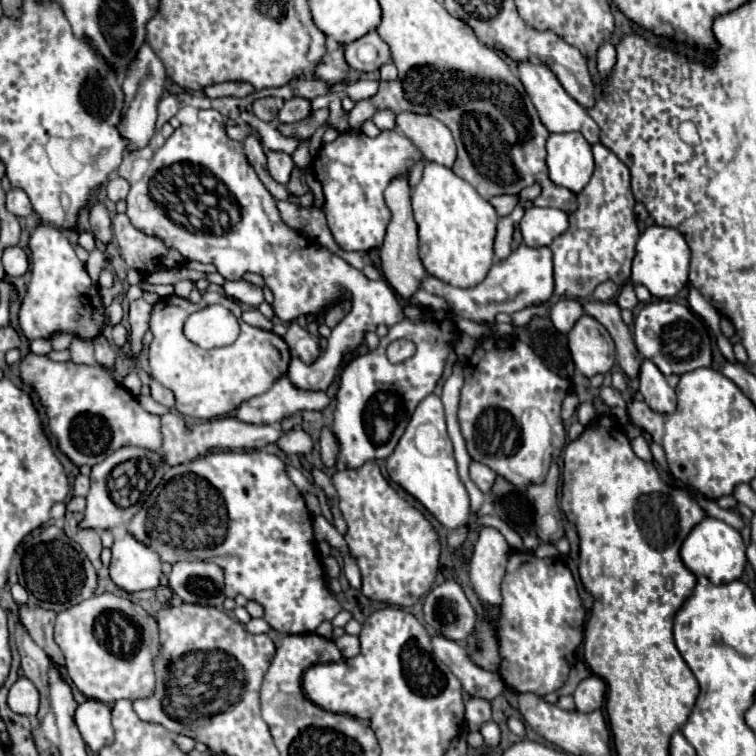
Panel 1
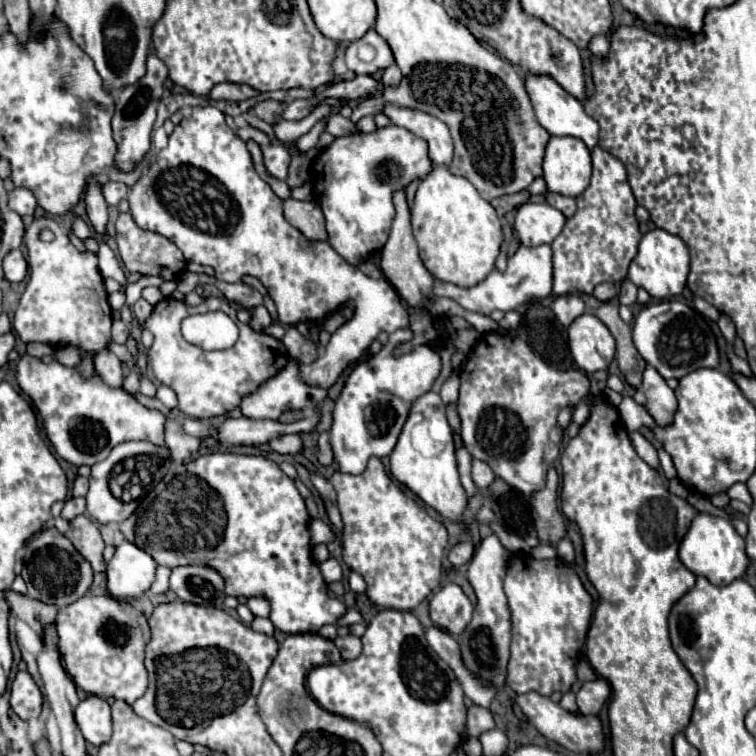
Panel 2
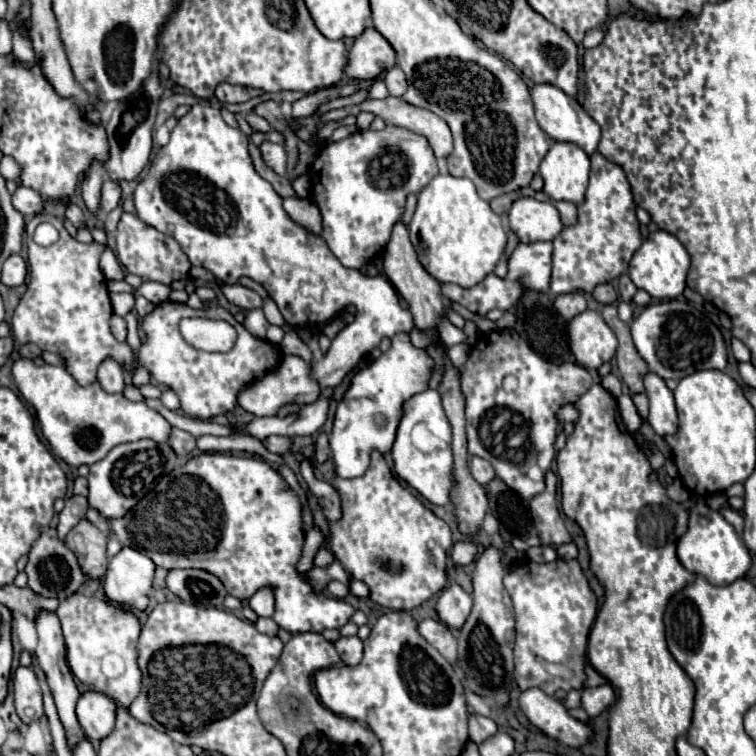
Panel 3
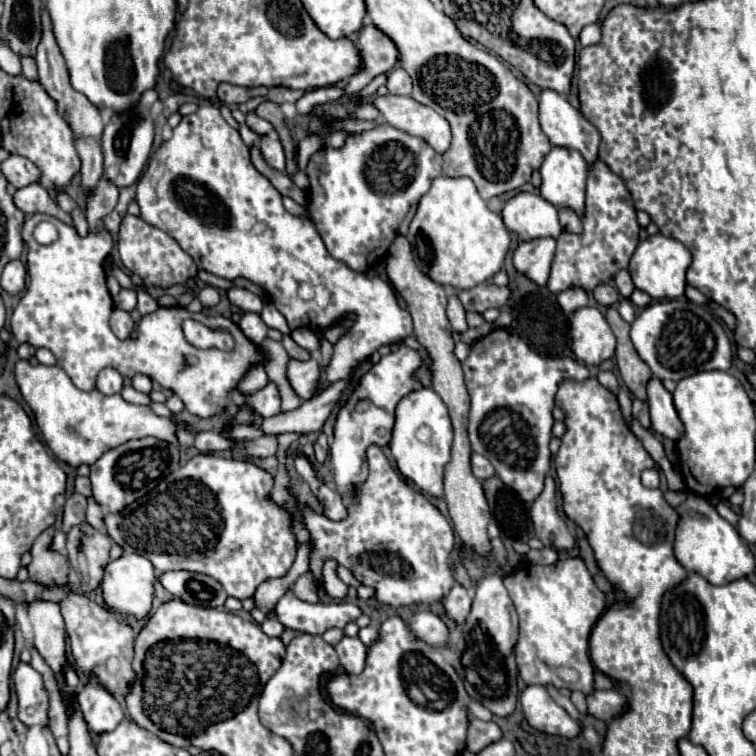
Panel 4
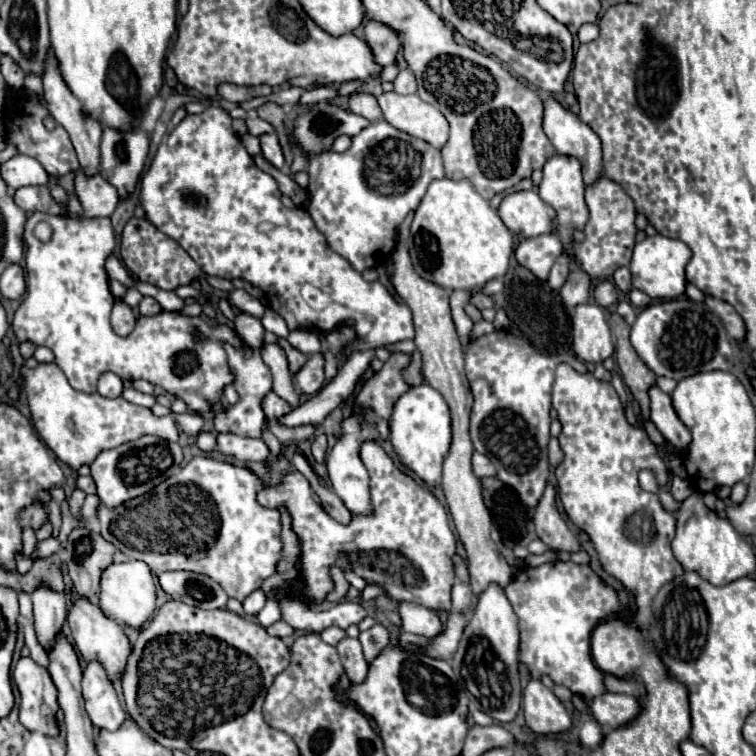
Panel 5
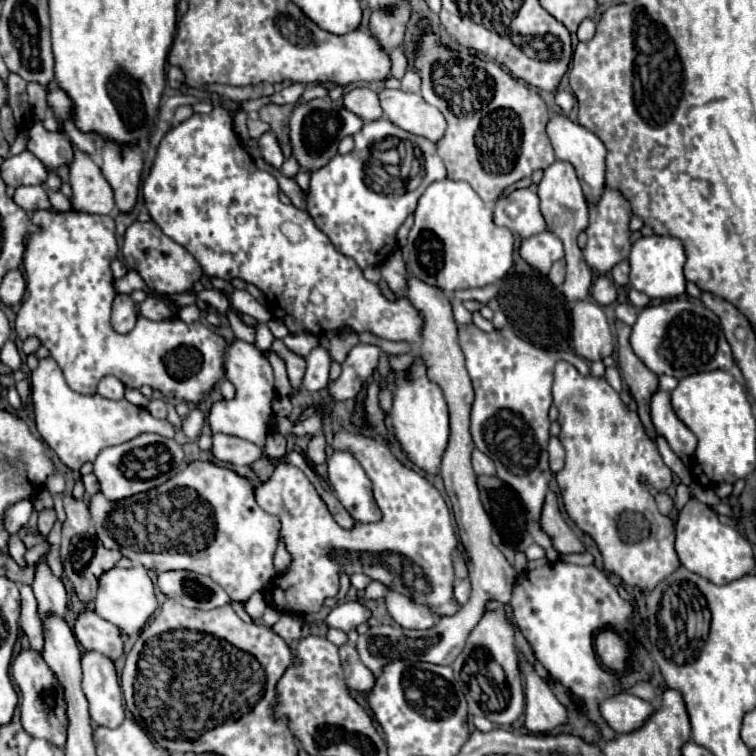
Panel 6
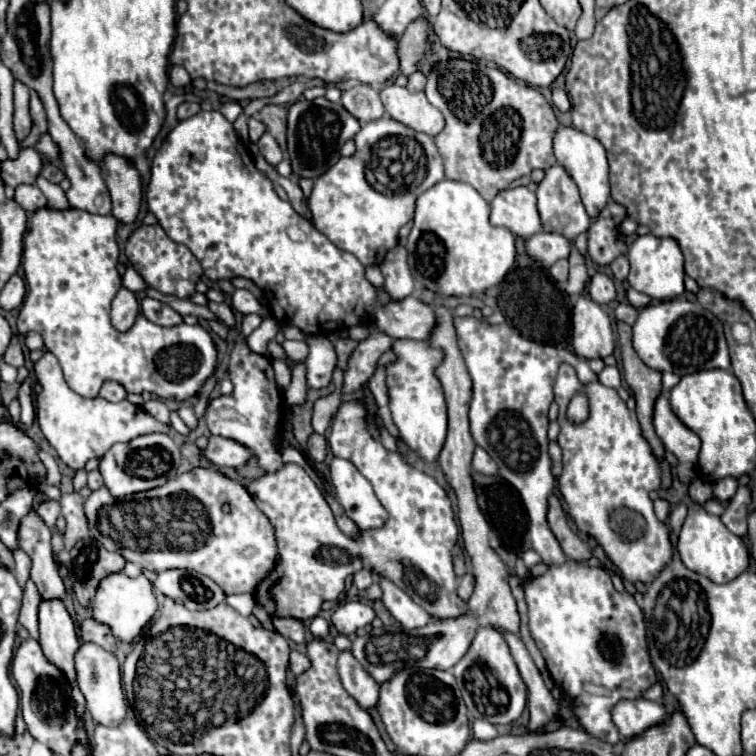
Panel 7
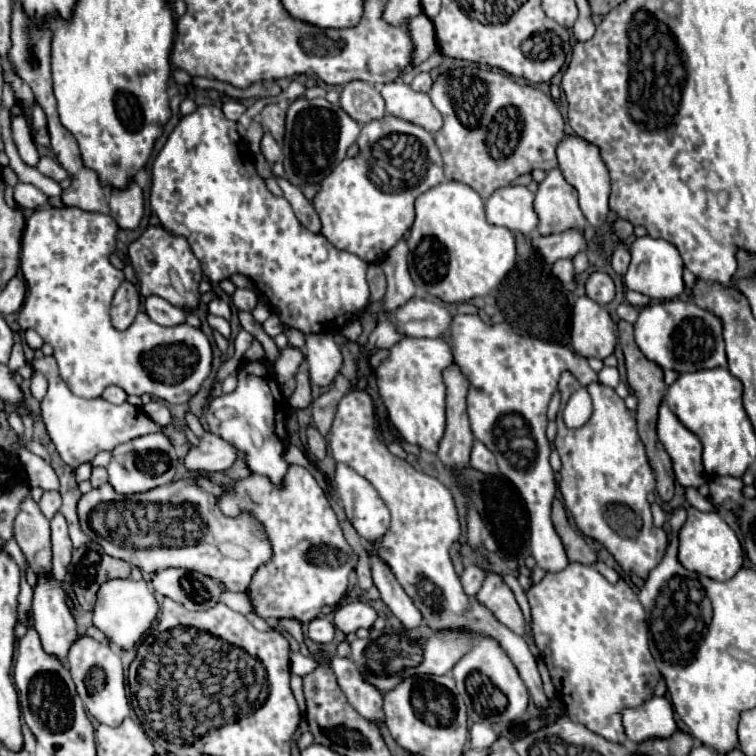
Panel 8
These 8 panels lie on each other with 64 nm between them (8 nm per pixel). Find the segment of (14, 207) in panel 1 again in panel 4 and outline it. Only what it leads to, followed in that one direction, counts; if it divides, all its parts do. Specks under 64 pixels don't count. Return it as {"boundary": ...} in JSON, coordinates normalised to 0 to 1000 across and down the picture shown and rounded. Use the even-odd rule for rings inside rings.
{"boundary":[[[40,243],[40,246],[24,249],[19,257],[19,270],[37,286],[42,286],[48,280],[58,280],[58,283],[69,283],[77,291],[95,299],[95,288],[85,278],[77,275],[77,270],[66,262],[66,257],[53,243]]]}

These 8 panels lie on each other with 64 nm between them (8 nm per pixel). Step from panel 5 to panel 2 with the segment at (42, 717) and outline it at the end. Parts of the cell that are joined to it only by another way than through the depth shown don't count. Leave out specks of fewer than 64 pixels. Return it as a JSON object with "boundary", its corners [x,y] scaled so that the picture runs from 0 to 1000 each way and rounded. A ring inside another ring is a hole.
{"boundary":[[[24,889],[21,899],[16,905],[16,921],[13,921],[13,934],[16,939],[29,950],[50,950],[56,939],[56,915],[45,905],[37,889]]]}

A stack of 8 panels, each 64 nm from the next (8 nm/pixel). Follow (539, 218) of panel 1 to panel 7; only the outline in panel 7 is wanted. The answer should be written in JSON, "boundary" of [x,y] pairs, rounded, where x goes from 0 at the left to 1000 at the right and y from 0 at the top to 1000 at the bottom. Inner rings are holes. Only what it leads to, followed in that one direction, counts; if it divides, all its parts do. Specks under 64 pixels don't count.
{"boundary":[[[693,246],[664,251],[648,267],[648,275],[651,299],[667,299],[693,317],[717,304],[717,291],[709,275],[709,257]]]}

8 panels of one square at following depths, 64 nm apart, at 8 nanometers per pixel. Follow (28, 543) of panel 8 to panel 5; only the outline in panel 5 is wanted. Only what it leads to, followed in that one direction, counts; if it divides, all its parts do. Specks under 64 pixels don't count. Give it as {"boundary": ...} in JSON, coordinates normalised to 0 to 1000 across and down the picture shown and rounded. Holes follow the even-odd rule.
{"boundary":[[[63,778],[42,783],[45,799],[45,833],[53,854],[66,862],[77,847],[77,839],[87,823],[87,788]]]}

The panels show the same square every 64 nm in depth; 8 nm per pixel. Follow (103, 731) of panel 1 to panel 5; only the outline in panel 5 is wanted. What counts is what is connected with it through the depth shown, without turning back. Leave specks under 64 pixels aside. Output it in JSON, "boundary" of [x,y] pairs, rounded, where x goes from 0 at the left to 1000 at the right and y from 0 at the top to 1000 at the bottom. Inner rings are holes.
{"boundary":[[[130,876],[114,878],[108,921],[114,929],[114,942],[130,966],[153,966],[164,955],[167,942],[153,921],[148,902],[143,902],[143,894]]]}

